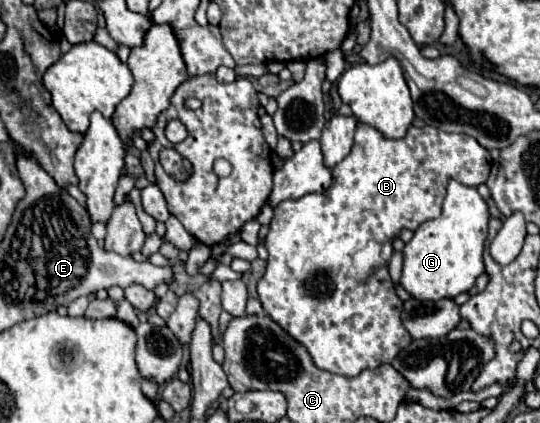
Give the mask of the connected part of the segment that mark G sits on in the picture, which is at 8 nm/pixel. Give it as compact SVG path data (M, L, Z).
M451 180L441 216L423 222L415 230L411 242L405 244L401 286L417 300L455 298L457 294L471 290L475 278L485 272L483 248L487 238L487 222L489 210L479 192Z

